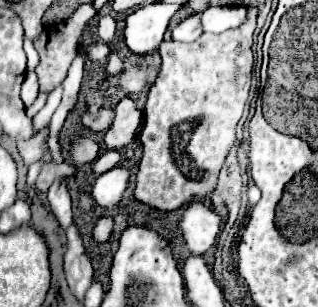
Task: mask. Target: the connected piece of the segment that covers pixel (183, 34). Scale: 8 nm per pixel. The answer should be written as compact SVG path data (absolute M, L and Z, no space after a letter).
M196 16L186 18L172 30L172 38L180 40L180 42L194 42L200 34L202 34L202 24Z

